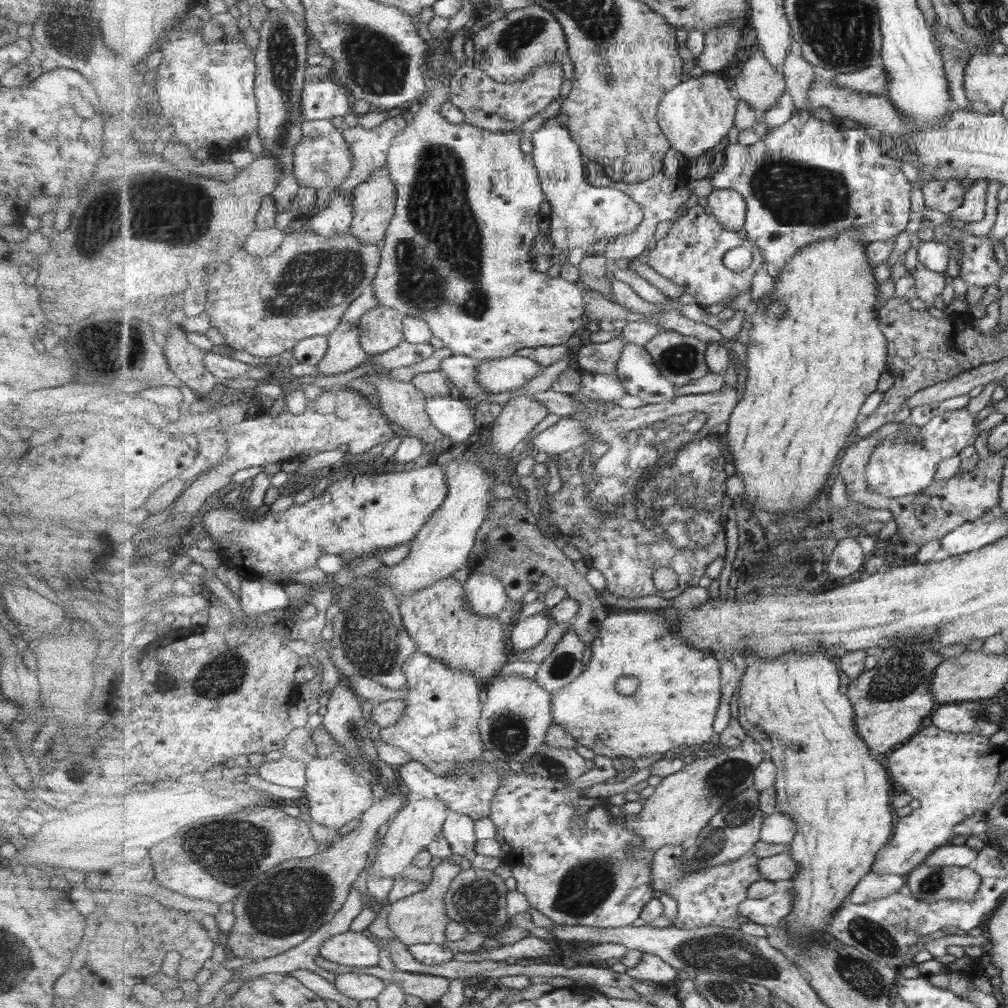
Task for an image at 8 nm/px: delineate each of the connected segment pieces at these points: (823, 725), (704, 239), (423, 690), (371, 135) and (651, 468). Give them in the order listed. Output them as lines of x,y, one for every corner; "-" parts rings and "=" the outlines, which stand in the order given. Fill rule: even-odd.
819,647
813,653
797,653
781,655
777,659
763,659
759,655
747,655
745,661
747,667
745,674
741,679
741,686
738,688
738,717
739,724
749,730
752,726
757,726
762,732
769,736
770,742
773,744
771,753
772,761
777,765
778,777
776,778
775,787
777,787
777,811
784,812
785,815
793,817
797,821
797,834
790,844
789,853
791,857
799,863
801,872
797,876
793,876
791,880
791,890
794,894
794,908
792,912
785,918
785,922
790,924
790,934
794,940
794,944
802,946
802,940
808,936
808,932
824,932
828,928
828,923
832,920
834,914
843,903
843,900
850,896
850,893
859,885
859,882
865,878
865,875
871,873
871,868
875,864
875,858
879,854
881,848
891,841
894,834
895,814
893,814
895,806
891,806
891,790
889,790
889,782
891,782
891,774
887,772
887,768
883,764
879,764
877,760
871,758
871,749
867,741
859,735
857,725
855,724
855,707
852,701
841,693
841,672
837,662
833,662
834,657
829,656
827,649
=
698,203
688,209
686,215
679,217
671,224
667,235
653,244
647,262
658,274
681,286
683,292
695,297
699,306
727,302
747,290
752,291
753,279
757,271
764,267
765,252
761,252
761,248
756,248
747,236
741,236
737,231
724,229
721,222
712,214
707,214
705,207
699,206
-
741,246
753,250
753,262
747,270
735,272
727,268
723,260
727,252
=
423,651
413,653
405,661
403,672
407,676
409,687
409,694
403,698
407,702
408,710
397,724
379,730
382,739
391,745
409,751
409,754
413,756
413,761
421,761
421,763
428,765
435,775
453,778
453,775
463,775
463,773
465,775
479,773
475,769
461,768
461,761
473,763
483,760
481,753
485,744
483,736
480,734
479,721
482,718
485,702
481,702
481,698
479,698
481,686
484,684
481,679
477,679
477,675
471,671
452,669
444,661
440,661
=
402,113
396,117
386,118
379,126
365,129
360,124
343,127
345,140
353,152
353,167
347,173
345,181
339,183
339,190
354,197
355,187
373,175
375,169
388,164
393,138
407,128
407,120
=
725,385
719,392
712,392
711,394
687,394
685,396
678,396
671,401
665,401
657,404
646,404
641,407
632,409
622,408
616,404
605,404
597,401
585,400
585,408
581,413
576,413
569,418
576,418
581,420
588,429
588,432
598,436
598,440
603,440
606,444
610,445
610,450
606,456
595,457
592,454
592,449
588,446
575,448
569,453
561,454
558,456
558,471
563,481
563,487
559,492
548,495
543,491
540,491
539,496
546,495
546,499
549,503
549,507
546,507
545,515
543,517
541,528
545,532
545,535
551,537
553,541
557,542
557,545
563,546
564,544
574,545
582,555
582,560
586,563
588,568
594,567
604,577
606,581
607,590
615,597
625,597
633,599
641,596
660,596
664,599
672,599
679,596
683,591
693,586
699,586
701,578
707,576
707,566
711,564
717,558
721,559
725,557
725,552
729,552
729,540
725,540
725,524
723,522
723,516
725,516
725,506
723,506
723,500
725,498
734,499
740,494
745,494
742,484
742,478
739,475
734,475
735,468
731,461
730,449
729,449
729,420
733,416
735,407
741,400
739,392
737,392
736,386
-
552,526
554,535
551,535
545,530
-
665,566
675,570
679,574
679,586
677,590
671,590
671,592
661,592
655,588
655,582
653,582
653,572
657,568

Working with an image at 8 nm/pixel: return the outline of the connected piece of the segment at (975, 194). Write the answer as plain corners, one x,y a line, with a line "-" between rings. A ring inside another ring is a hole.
989,180
975,181
973,186
966,190
964,203
955,211
949,213
951,221
979,223
985,218
987,210
987,185

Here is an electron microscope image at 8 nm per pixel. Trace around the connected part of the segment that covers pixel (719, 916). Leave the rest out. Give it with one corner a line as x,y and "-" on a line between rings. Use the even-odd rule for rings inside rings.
689,844
665,845
660,848
653,858
653,887
672,897
678,903
678,916
675,927
696,930
704,927
738,928
737,916
740,914
740,904
748,898
749,888
759,880
763,873
757,866
759,856
755,856
753,847
744,858
731,863
705,867
699,871
685,871
683,865
685,850

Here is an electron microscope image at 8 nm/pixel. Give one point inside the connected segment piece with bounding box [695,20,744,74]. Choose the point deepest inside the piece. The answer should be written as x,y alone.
721,43

